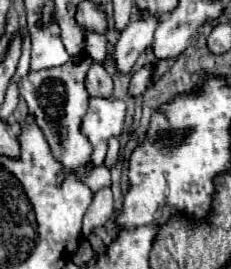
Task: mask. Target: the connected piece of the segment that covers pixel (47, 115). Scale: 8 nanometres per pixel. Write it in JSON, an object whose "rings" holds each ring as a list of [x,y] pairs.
{"rings":[[[73,56],[63,66],[37,70],[37,72],[31,70],[27,76],[23,76],[19,80],[19,92],[25,98],[29,112],[35,114],[37,124],[43,130],[53,154],[57,154],[57,160],[61,160],[65,168],[77,170],[81,174],[81,178],[85,180],[85,184],[93,192],[97,192],[101,188],[111,186],[111,174],[105,166],[97,166],[91,172],[85,172],[87,164],[89,164],[91,146],[89,146],[89,140],[79,132],[79,124],[85,114],[85,106],[89,102],[89,94],[83,86],[83,80],[85,80],[85,74],[91,64],[93,64],[93,60],[89,56],[85,56],[85,60],[81,56]]]}

